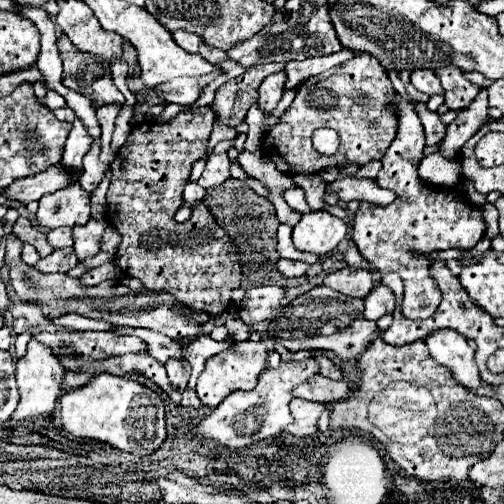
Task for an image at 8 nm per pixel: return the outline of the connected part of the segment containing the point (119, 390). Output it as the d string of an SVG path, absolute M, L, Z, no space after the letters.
M108 373L96 375L88 385L68 391L60 399L60 415L62 425L70 435L102 441L140 457L156 451L166 439L164 403L160 395L130 377L116 377Z

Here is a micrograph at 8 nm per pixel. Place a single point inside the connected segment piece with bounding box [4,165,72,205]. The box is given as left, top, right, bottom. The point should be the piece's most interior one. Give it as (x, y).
(31, 188)

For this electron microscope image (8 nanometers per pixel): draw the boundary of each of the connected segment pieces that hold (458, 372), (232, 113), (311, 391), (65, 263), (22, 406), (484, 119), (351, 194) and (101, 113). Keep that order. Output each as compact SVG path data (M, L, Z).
M436 331L424 343L428 345L432 359L446 367L458 385L466 389L486 387L478 375L474 349L466 343L464 337L456 335L456 331Z
M268 63L268 65L256 65L250 67L244 75L226 81L218 91L216 99L212 103L212 109L216 113L216 119L232 129L236 129L238 123L244 121L248 109L258 99L258 87L262 79L266 79L272 73L284 71L282 63Z
M312 375L306 383L298 385L292 389L292 395L298 399L306 401L316 401L316 403L336 403L340 399L346 399L352 393L352 383L348 381L332 381L318 375Z
M72 247L68 249L56 249L52 255L40 259L34 269L40 271L40 273L52 273L52 271L58 271L58 273L68 273L70 269L74 269L78 265L78 257L74 253Z
M32 339L28 343L28 353L22 359L18 359L18 363L16 363L16 385L20 391L20 401L18 401L18 409L14 411L12 419L26 421L26 419L50 415L56 407L58 397L62 395L64 373L66 371L62 369L60 361L52 355L52 351L48 347L44 347L42 343L36 343L36 339Z
M482 89L476 99L466 107L466 113L460 113L454 123L448 125L448 131L446 131L446 137L440 145L440 153L444 157L454 157L462 145L482 127L486 125L490 119L488 115L488 95L486 95L486 89Z
M340 177L334 183L326 185L326 195L338 195L340 201L368 201L368 203L392 203L394 195L388 189L376 187L372 179L358 179L358 177Z
M100 107L96 111L98 123L102 127L102 151L100 151L100 159L114 159L114 153L110 149L110 139L112 139L112 131L114 131L114 121L120 113L120 107Z

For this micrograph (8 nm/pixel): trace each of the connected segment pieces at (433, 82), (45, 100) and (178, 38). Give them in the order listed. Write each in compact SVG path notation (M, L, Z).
M416 69L412 73L412 85L422 91L422 93L428 93L428 95L434 95L434 93L444 93L442 85L440 85L440 79L434 71L430 69Z
M46 91L46 95L42 97L42 99L38 99L44 107L48 107L48 109L58 109L58 107L66 107L66 101L64 101L64 97L62 95L58 95L58 93L54 93L54 91Z
M174 31L172 37L174 37L174 41L176 41L184 51L188 51L188 53L198 53L198 47L200 47L200 43L202 43L202 39L200 39L198 35L192 35L192 33L188 33L188 31Z

